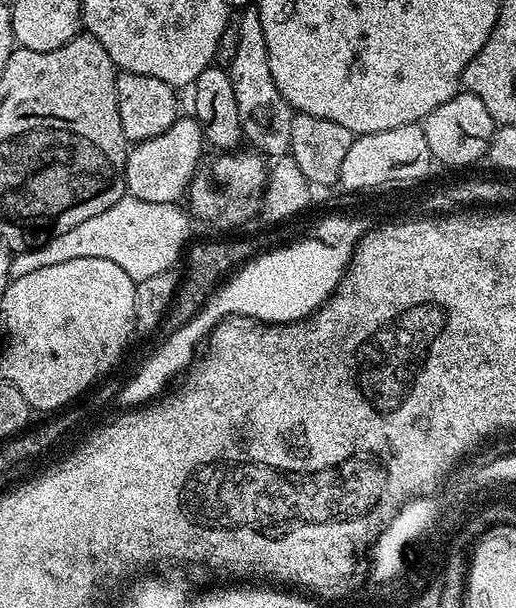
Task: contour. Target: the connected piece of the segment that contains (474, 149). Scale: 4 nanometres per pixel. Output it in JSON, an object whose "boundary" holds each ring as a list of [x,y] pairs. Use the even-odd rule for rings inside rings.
{"boundary":[[[464,89],[458,90],[451,101],[443,101],[439,109],[435,109],[424,119],[423,126],[427,149],[431,149],[434,160],[445,167],[469,167],[480,159],[484,160],[495,130],[491,113],[487,113],[487,105],[483,105],[483,101],[475,97],[475,93]]]}

